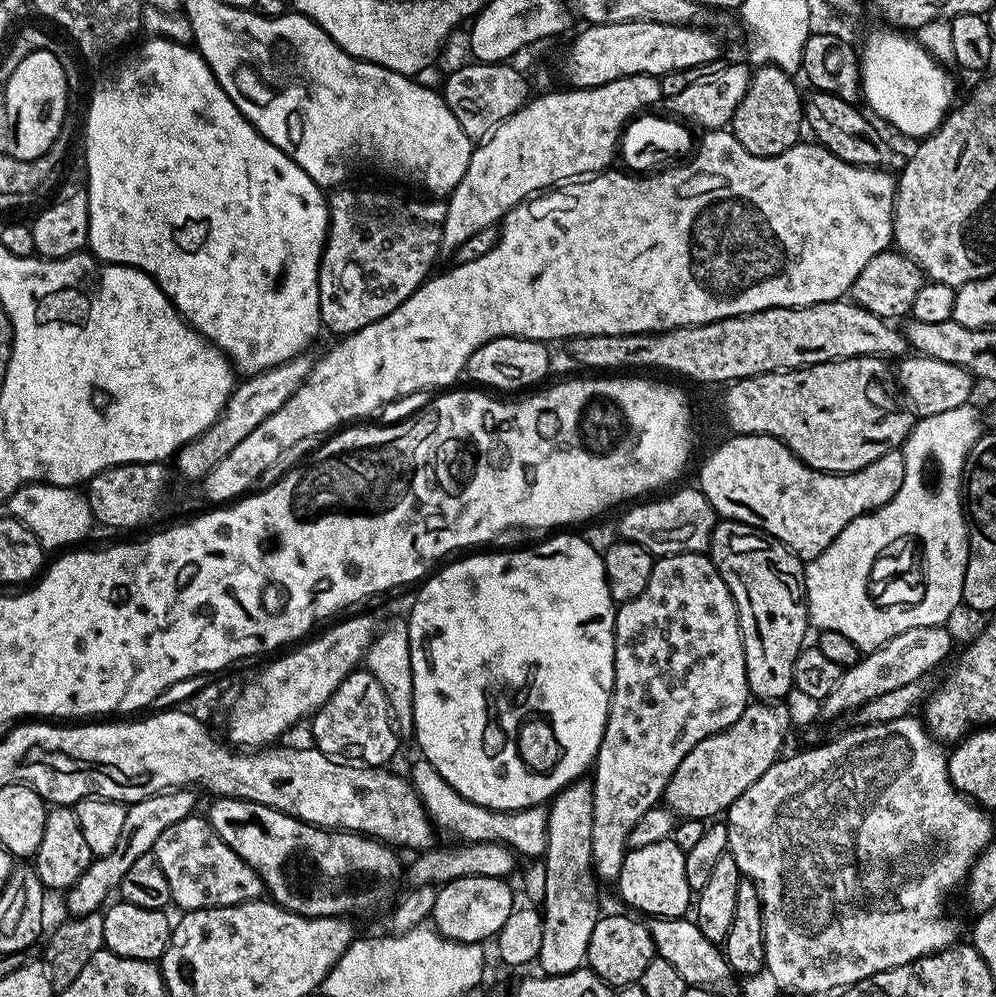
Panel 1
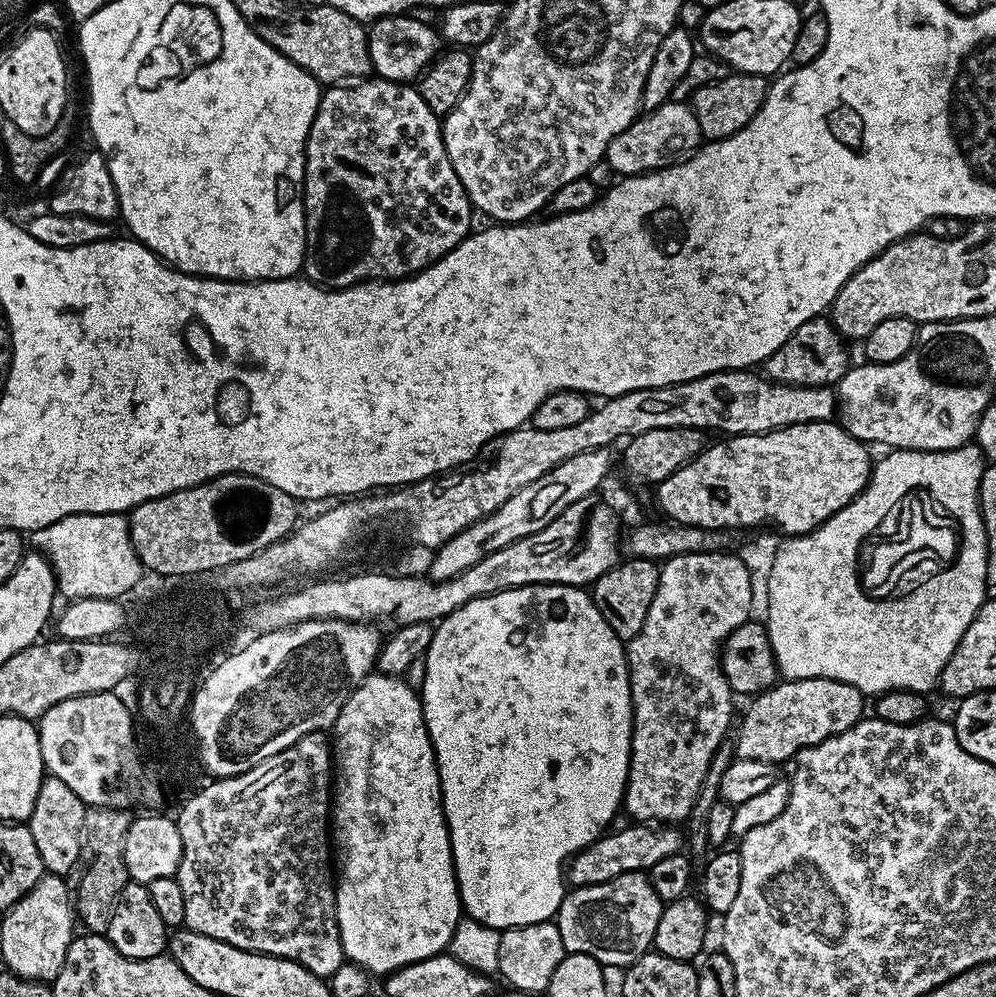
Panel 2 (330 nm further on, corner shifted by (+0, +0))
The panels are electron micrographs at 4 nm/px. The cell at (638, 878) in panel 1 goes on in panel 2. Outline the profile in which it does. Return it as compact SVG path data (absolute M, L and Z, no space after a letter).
M627 872L598 886L572 888L565 895L564 901L560 903L554 923L562 934L565 953L577 952L589 955L590 958L596 959L599 964L609 969L612 967L624 970L653 947L654 930L658 930L658 918L663 909L664 904L658 898L658 894L654 894L654 886L650 886L647 875L642 872Z

